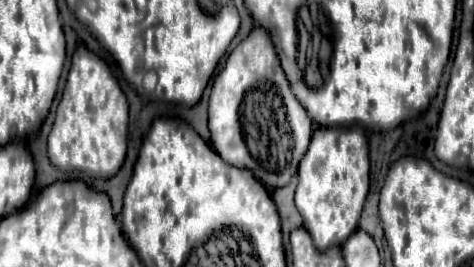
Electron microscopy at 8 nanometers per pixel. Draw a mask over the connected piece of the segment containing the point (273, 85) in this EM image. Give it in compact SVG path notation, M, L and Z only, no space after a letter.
M255 25L247 35L247 39L243 39L233 49L233 53L225 63L225 69L215 77L209 97L209 131L211 131L211 145L221 155L221 159L225 159L225 163L229 165L251 169L253 175L261 179L265 187L271 189L283 187L297 173L297 165L309 147L313 123L305 107L301 107L301 103L293 95L285 71L279 63L277 51L273 47L271 35L265 27Z

